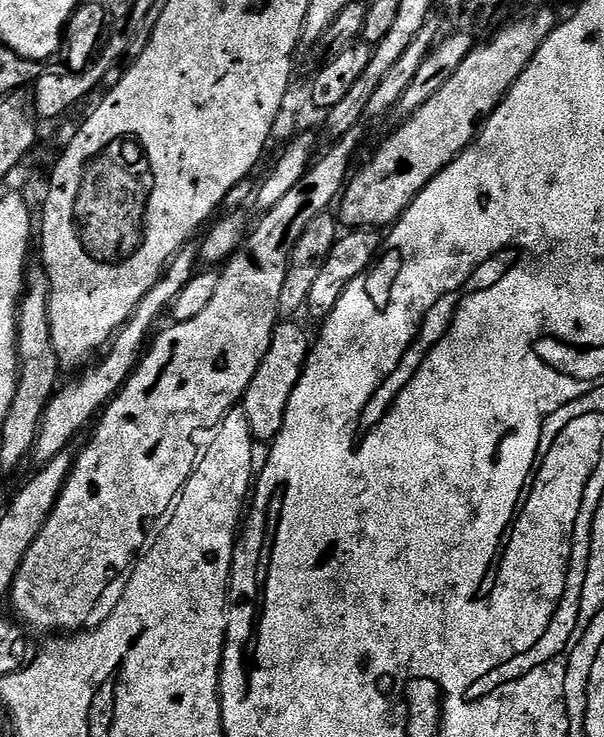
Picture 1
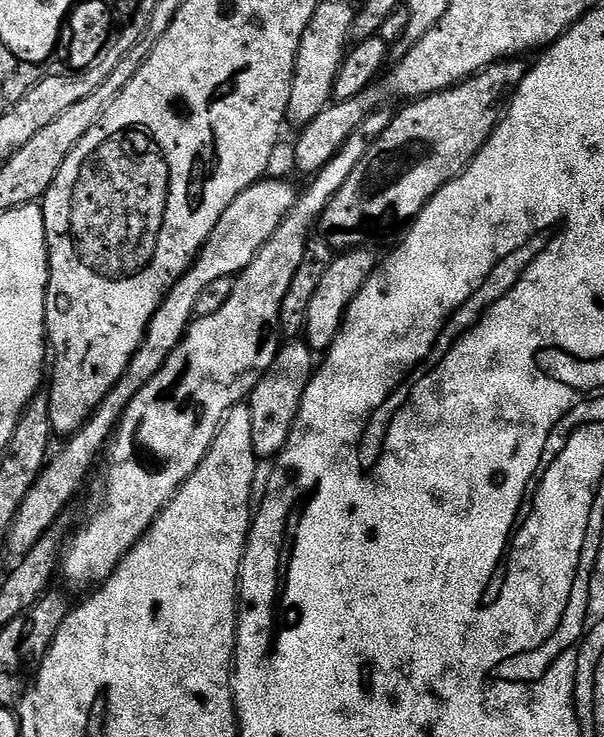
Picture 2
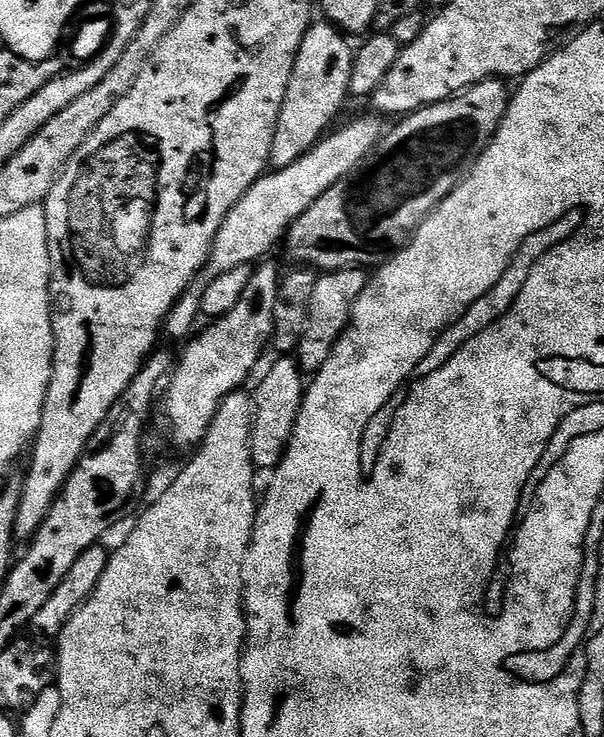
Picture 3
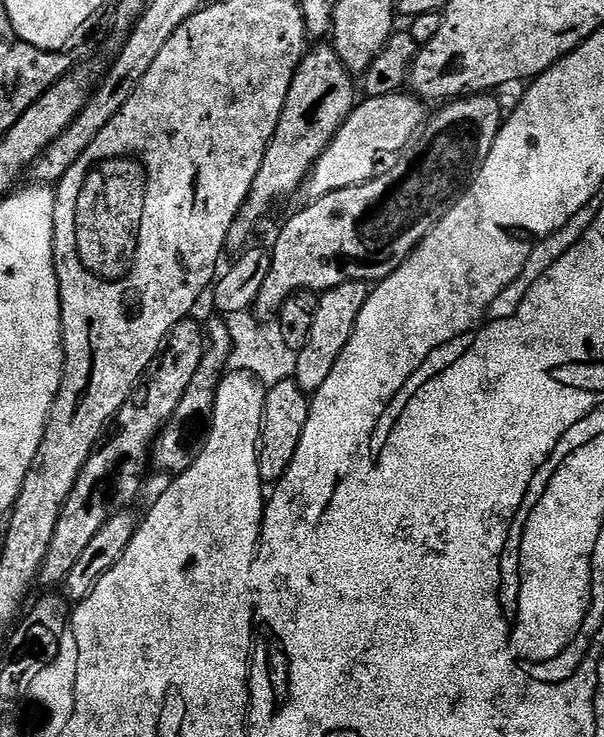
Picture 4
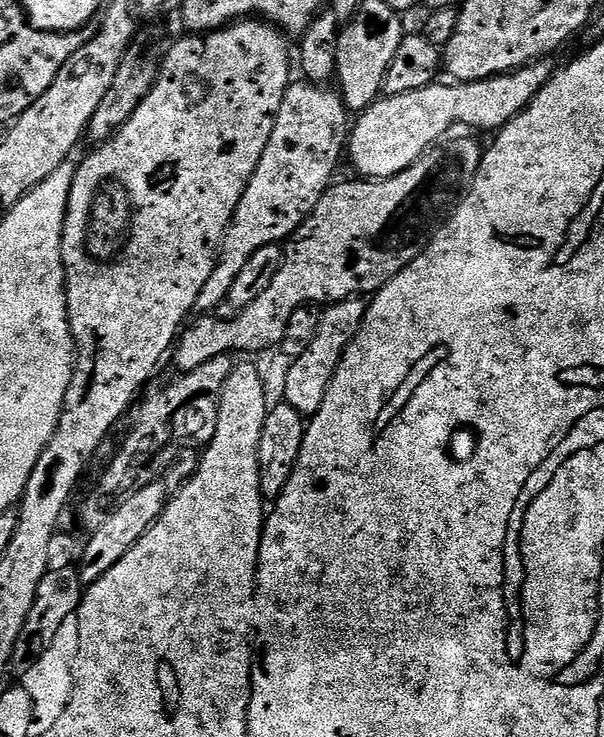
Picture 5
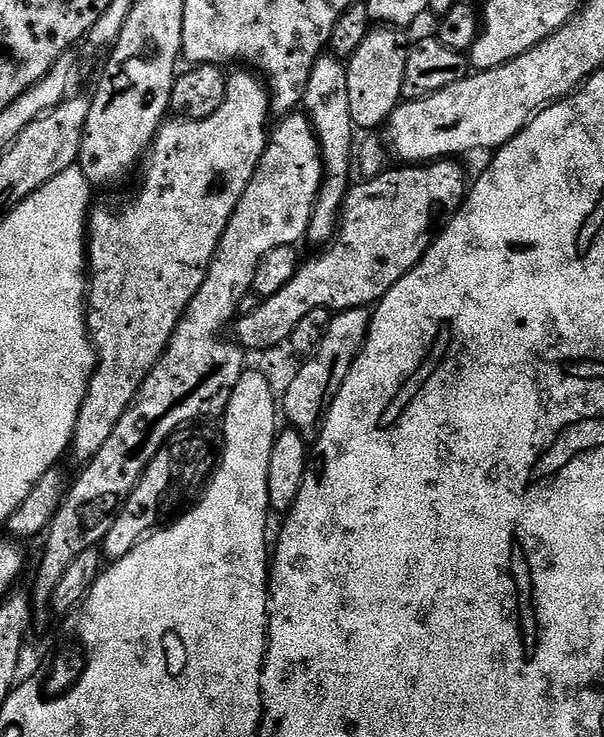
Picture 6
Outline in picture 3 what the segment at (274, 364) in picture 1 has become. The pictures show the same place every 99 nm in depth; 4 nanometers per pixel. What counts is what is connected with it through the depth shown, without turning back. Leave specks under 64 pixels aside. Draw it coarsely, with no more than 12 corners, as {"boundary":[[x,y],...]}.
{"boundary":[[292,358],[254,391],[252,463],[275,470],[306,391]]}

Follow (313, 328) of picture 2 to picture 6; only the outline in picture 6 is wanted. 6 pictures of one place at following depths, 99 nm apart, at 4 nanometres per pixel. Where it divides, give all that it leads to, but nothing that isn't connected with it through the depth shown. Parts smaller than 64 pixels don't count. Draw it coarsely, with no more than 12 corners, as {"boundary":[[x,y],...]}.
{"boundary":[[367,308],[335,313],[282,396],[304,440],[324,417],[368,337]]}

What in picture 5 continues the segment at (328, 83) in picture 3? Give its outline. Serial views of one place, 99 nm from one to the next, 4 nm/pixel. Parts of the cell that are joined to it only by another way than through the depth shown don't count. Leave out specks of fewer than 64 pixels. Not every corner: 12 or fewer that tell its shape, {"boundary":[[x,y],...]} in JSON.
{"boundary":[[289,83],[196,308],[287,241],[333,183],[350,113]]}

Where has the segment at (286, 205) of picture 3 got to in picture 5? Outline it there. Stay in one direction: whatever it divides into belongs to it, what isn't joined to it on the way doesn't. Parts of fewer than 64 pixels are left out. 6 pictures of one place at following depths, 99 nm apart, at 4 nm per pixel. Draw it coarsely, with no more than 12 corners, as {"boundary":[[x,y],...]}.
{"boundary":[[554,73],[489,80],[375,100],[346,145],[361,177],[418,162],[455,124],[495,133]]}

